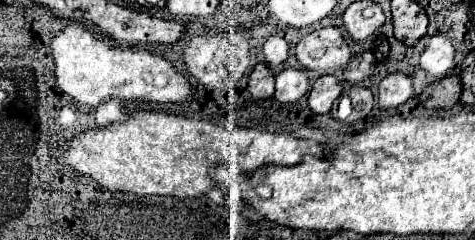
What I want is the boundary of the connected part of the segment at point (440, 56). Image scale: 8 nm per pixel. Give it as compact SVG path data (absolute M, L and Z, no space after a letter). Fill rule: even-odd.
M425 35L425 47L419 55L419 67L433 77L447 75L453 69L453 55L455 47L447 37L441 35Z

